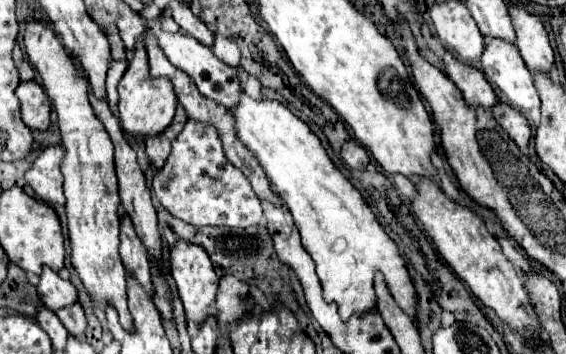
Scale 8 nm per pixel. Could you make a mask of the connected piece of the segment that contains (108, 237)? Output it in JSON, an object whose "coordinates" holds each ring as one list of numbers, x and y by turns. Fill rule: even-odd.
{"coordinates":[[33,16,25,24,25,48,31,64,39,70,43,86,53,100,59,116,59,130,63,136,63,148,67,156,63,160,65,176,65,198,67,198,67,226,71,242,71,264,77,270,91,302,95,308,105,310,113,306,119,314,121,324,131,330,131,314,127,308,127,270,119,258,119,194,117,178,113,166,113,144,105,134,105,128,93,114,91,102,87,98,87,78,85,72,77,70,71,62,71,54,57,40,57,36]]}

